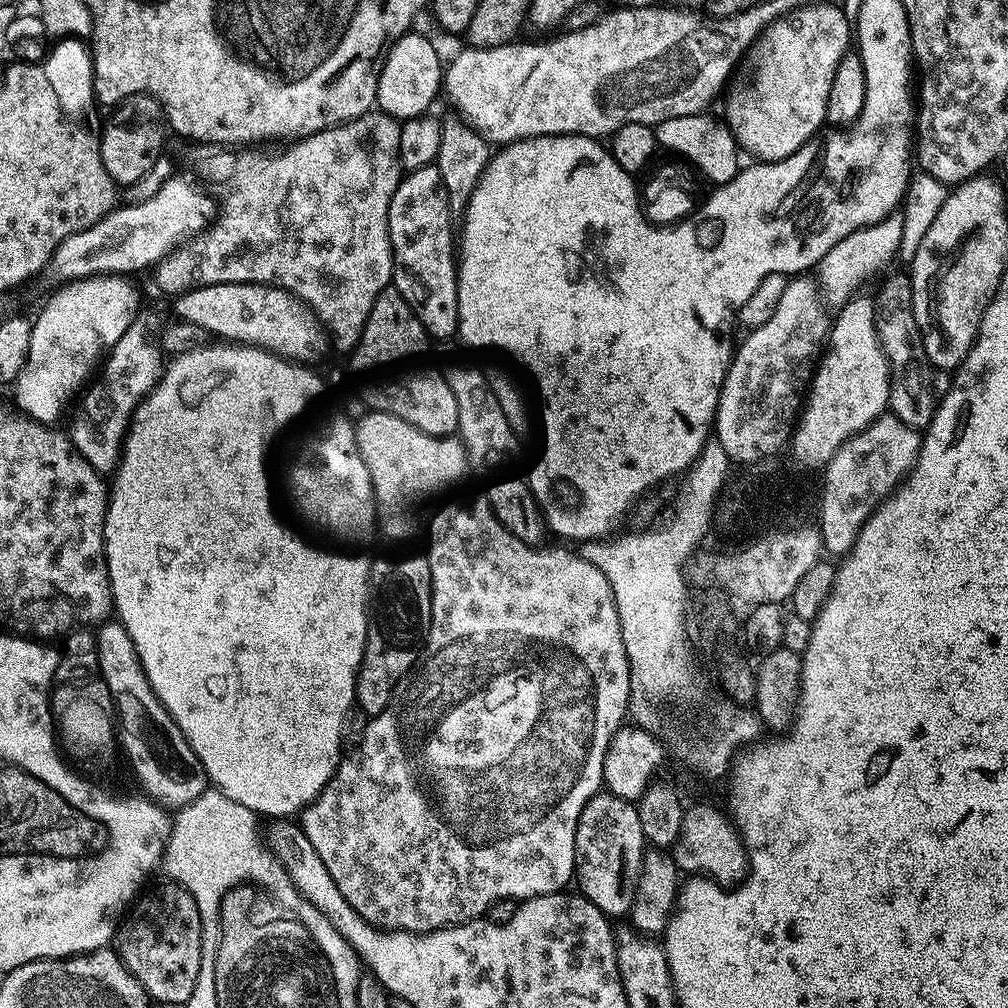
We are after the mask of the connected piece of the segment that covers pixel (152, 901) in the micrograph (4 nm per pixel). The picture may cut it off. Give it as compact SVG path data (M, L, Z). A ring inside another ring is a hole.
M164 882L161 888L147 892L129 907L123 917L114 937L115 951L143 982L153 1001L187 1005L198 982L202 958L200 911L194 898L178 883Z

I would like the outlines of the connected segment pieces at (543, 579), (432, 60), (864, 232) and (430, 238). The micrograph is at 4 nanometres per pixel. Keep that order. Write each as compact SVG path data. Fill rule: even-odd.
M480 494L477 500L472 500L469 504L448 504L445 508L438 509L436 517L432 520L432 541L429 542L428 549L426 549L432 575L432 621L428 639L424 642L423 653L416 667L398 682L392 695L392 701L386 706L386 710L382 710L365 723L363 731L358 736L360 745L349 756L348 753L341 755L336 765L335 774L328 779L328 785L318 793L315 800L303 809L298 820L300 827L304 830L304 836L310 838L310 846L314 846L314 850L318 850L318 858L322 858L326 870L330 870L330 878L334 878L334 886L338 886L342 898L346 898L346 902L350 902L350 906L367 924L374 924L378 928L397 932L415 932L417 934L435 932L437 928L450 928L454 924L465 924L467 920L481 919L487 913L489 906L499 900L523 902L532 896L545 896L551 892L567 889L573 883L576 871L578 818L582 814L586 802L590 802L590 798L601 791L604 782L604 759L606 750L610 746L610 738L625 723L624 715L629 715L630 670L628 669L627 650L624 649L623 644L623 634L620 632L620 618L618 610L615 608L615 598L612 597L611 586L604 574L590 562L584 561L575 551L544 551L525 544L507 529L496 516L491 502L484 494Z
M409 30L391 41L383 58L376 91L379 111L400 122L425 115L431 109L428 107L435 102L440 88L442 92L442 64L440 68L440 56L435 46L426 37L419 36L416 30Z
M900 214L888 216L882 222L871 224L857 232L851 232L838 246L831 248L818 265L821 289L829 288L832 292L845 292L846 297L852 298L860 291L859 288L875 274L879 268L884 268L888 263L895 261L898 256L899 243L902 240L903 218Z
M435 168L411 169L401 179L394 198L390 198L388 233L392 243L392 284L414 310L425 333L432 336L457 335L458 286L456 269L458 256L454 251L454 217L448 205L442 174Z

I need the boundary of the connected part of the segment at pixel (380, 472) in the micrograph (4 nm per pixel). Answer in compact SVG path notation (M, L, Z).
M375 410L365 411L365 416L355 421L356 445L372 483L372 496L376 499L378 528L392 540L404 540L420 528L420 516L416 511L423 500L428 500L448 476L460 476L466 472L464 447L452 436L427 436L422 430Z

